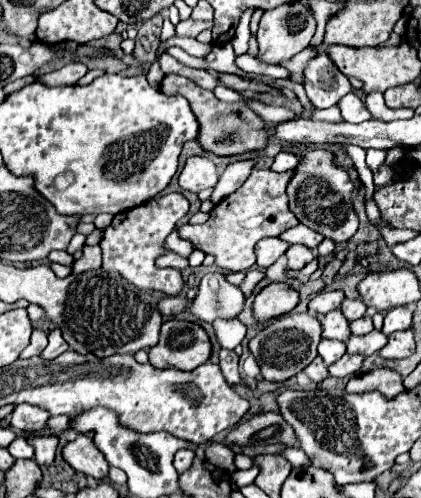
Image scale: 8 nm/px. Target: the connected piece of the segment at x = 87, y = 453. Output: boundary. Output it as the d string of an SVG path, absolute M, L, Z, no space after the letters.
M92 432L76 434L76 438L62 448L62 458L76 472L82 472L98 480L106 478L110 468L110 464L104 460L104 454L94 446Z

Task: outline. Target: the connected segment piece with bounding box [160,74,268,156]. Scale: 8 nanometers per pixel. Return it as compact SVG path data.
M176 74L164 76L160 90L168 96L180 94L190 102L190 108L200 122L198 142L202 144L204 150L208 150L212 154L218 154L218 156L230 156L230 154L260 150L260 148L266 146L266 140L268 140L268 132L264 132L266 124L258 116L254 116L254 112L250 108L244 108L242 104L220 102L220 100L214 98L214 94L210 90L202 90L200 86L196 86L188 78L176 76Z

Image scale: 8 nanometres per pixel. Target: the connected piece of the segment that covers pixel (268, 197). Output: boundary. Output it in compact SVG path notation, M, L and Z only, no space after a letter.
M254 168L248 180L236 192L212 208L208 222L200 226L182 224L178 228L180 236L190 240L194 248L206 254L214 254L218 268L226 268L230 272L248 270L254 264L254 244L260 238L280 236L284 230L300 224L294 212L288 208L286 196L286 186L294 174L296 170L274 172L270 168Z

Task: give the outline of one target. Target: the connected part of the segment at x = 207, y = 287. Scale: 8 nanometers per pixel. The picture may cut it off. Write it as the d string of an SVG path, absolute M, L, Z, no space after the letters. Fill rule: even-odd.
M208 272L200 280L198 294L186 310L202 322L214 322L216 318L232 320L244 310L244 302L244 292L230 284L222 272Z

